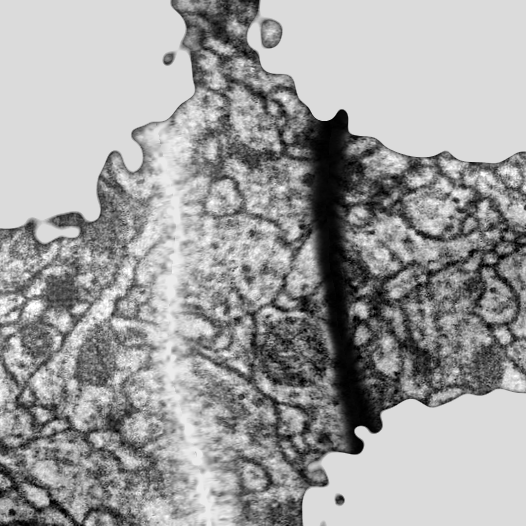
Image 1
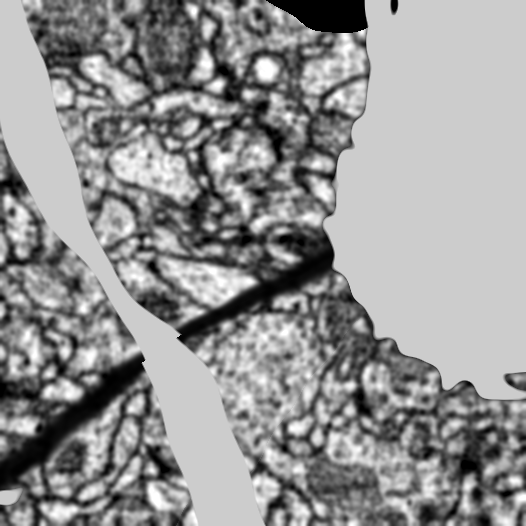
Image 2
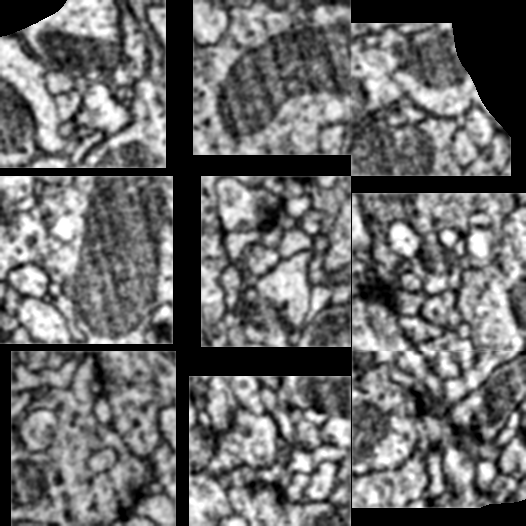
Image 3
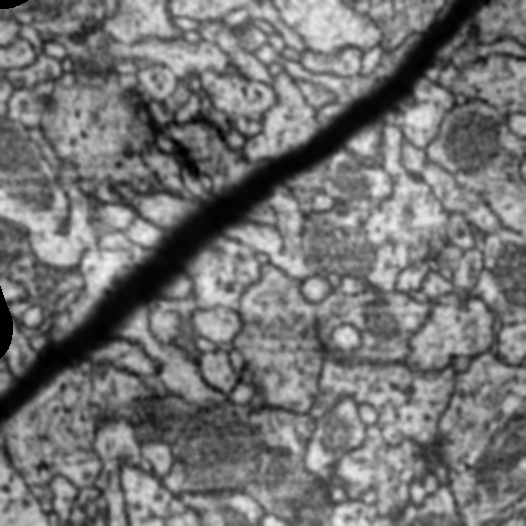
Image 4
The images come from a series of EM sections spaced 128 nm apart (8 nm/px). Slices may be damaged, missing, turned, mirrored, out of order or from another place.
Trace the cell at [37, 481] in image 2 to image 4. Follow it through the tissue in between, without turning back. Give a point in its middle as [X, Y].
[161, 456]

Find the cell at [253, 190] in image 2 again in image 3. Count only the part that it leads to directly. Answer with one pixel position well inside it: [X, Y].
[29, 280]

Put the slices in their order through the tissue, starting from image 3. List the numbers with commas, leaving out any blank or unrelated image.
3, 4, 1, 2

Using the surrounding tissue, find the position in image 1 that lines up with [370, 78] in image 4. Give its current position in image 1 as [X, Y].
[469, 330]

